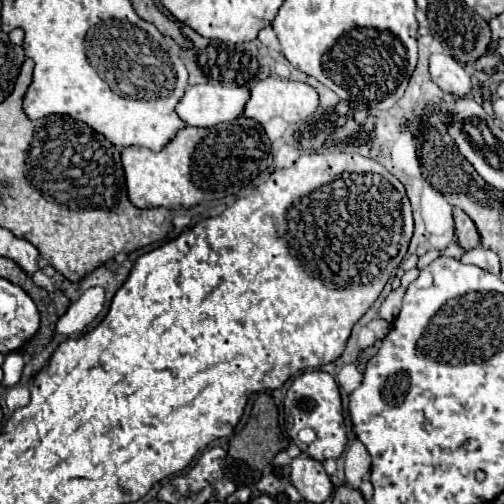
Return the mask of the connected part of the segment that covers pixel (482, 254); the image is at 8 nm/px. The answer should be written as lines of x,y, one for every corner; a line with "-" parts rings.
475,247
471,251
465,251
463,257
461,257
461,263
477,265
477,267
481,267
481,269
493,273
493,275
499,275
499,271
501,271
497,253
493,253
491,249
485,249
485,247

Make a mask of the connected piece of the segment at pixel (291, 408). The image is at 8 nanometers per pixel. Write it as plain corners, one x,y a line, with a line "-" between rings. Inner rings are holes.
307,371
307,373
301,373
299,377
295,377
287,391
287,397
285,397
285,411
287,411
287,415
293,417
293,427
289,431
291,439
309,457
313,457
317,461
325,461
325,459
337,459
343,453
343,449
347,445
347,433
345,433
345,423
343,423
341,395
339,395
339,387
337,387
335,379
329,373
-
305,427
311,427
317,435
317,439
309,445
305,445
297,439
297,433

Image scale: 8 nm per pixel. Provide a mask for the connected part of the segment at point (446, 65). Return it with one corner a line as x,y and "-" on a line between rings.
431,55
429,59
429,73
433,81
445,91
455,97
465,97
471,93
473,83
467,69
455,61
451,55

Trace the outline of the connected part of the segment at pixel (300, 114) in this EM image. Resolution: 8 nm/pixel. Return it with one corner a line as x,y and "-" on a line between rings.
269,77
269,79
263,79
263,81
259,81
259,83
255,83
251,87
251,97
249,97
249,103
245,103
243,117
261,123
265,134
271,141
273,163
267,169
268,172
272,173
273,170
278,170
275,167
275,153
283,145
287,145
285,139
283,139
283,135
289,129
289,125
307,119
309,115
313,115
317,111
317,107
319,107
319,95
317,95
317,91
311,85
301,83
301,81
287,81
287,79

